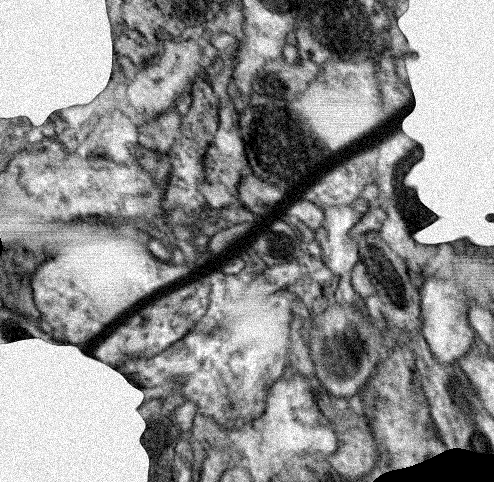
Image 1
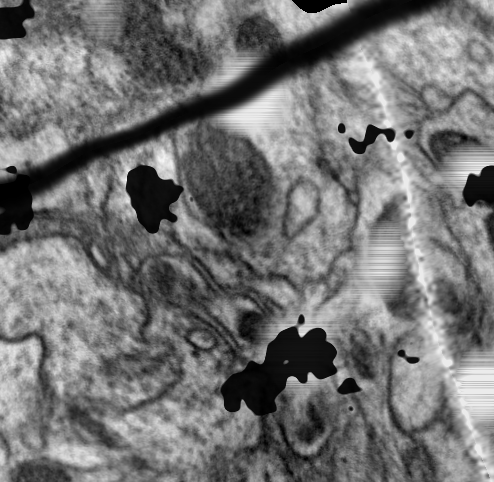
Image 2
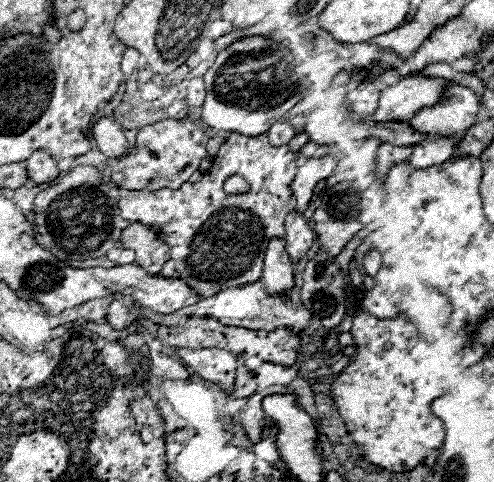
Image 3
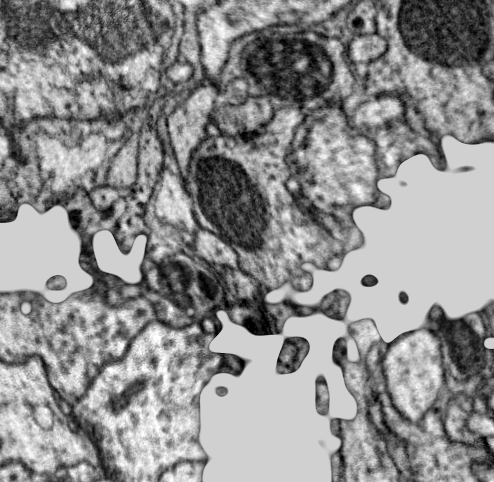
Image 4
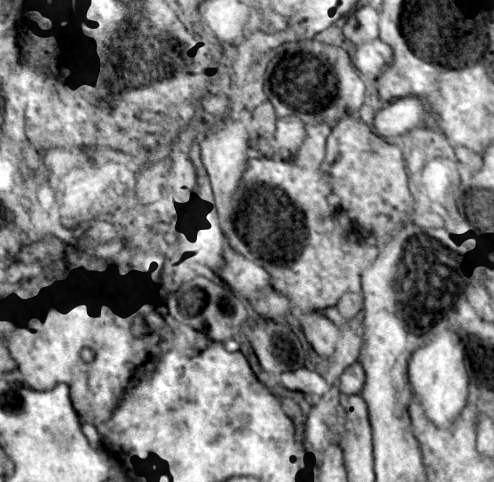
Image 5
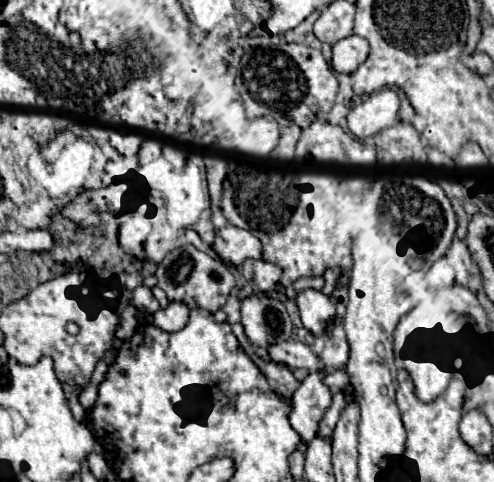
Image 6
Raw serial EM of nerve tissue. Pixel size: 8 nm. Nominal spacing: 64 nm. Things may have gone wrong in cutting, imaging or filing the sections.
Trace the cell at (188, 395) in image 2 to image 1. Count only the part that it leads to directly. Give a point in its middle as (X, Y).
(228, 364)

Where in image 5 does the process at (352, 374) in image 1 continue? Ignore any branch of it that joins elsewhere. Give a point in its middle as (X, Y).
(332, 478)

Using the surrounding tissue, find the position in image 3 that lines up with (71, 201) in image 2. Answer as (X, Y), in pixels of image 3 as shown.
(294, 399)

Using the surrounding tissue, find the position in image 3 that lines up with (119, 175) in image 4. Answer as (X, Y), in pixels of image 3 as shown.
(225, 365)

